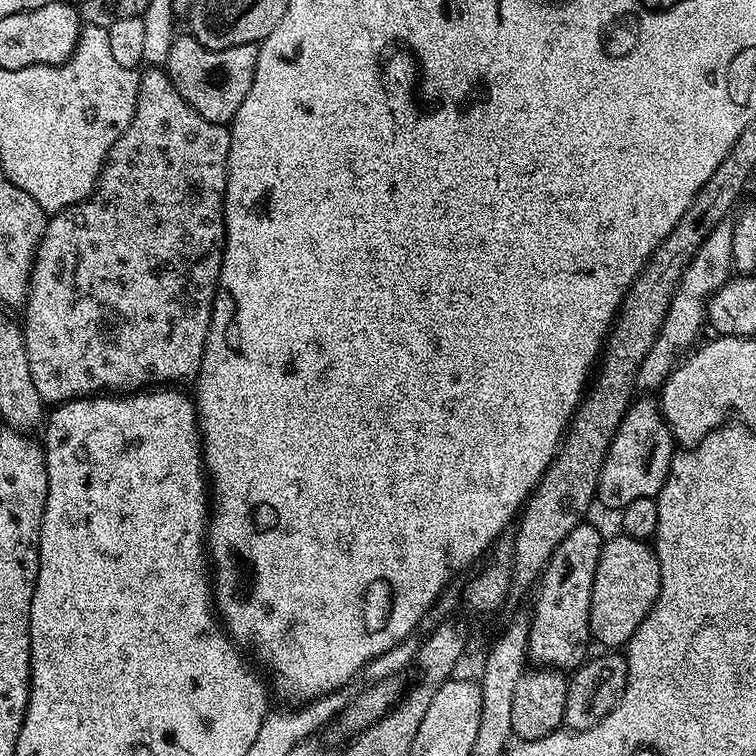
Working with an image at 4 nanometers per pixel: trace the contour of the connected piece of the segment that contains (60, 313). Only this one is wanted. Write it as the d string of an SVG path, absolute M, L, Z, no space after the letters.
M163 67L152 68L141 75L134 118L130 126L126 126L122 138L118 138L118 142L110 146L110 154L104 159L96 187L92 189L87 200L64 208L49 219L36 251L36 261L32 264L28 299L22 305L22 327L26 358L30 358L30 374L34 377L34 387L38 389L45 405L64 404L67 400L93 394L131 394L149 386L163 385L165 382L180 386L183 385L183 380L195 381L202 366L202 354L212 317L212 303L216 297L216 283L224 257L224 195L231 137L232 133L225 125L202 118L202 114L198 114L198 110L194 110L194 106L190 106L190 102L186 102L182 94L178 94Z

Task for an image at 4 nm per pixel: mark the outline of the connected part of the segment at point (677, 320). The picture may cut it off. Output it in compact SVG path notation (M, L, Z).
M725 222L719 224L711 232L706 238L706 242L702 242L698 254L694 254L690 266L686 266L686 270L678 282L676 293L670 302L670 310L662 322L662 330L658 334L654 346L650 346L646 358L642 358L642 366L638 366L636 387L641 393L652 394L659 390L681 357L701 339L701 337L699 338L700 331L706 328L708 299L729 280L733 272L732 224Z

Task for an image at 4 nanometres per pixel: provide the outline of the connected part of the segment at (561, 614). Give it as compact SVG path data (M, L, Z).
M585 522L574 526L574 530L570 530L570 534L566 534L566 538L562 538L554 550L550 562L540 575L535 589L536 605L530 611L528 621L530 638L527 659L533 665L575 670L589 655L588 615L594 590L594 574L598 570L598 558L604 549L605 539L605 533L600 533L591 522Z

